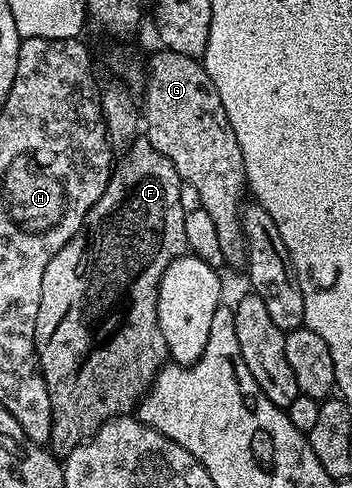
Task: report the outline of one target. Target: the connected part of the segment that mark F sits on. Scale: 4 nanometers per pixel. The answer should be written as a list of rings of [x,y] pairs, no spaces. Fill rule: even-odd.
[[[133,139],[128,142],[125,154],[121,162],[116,162],[115,168],[109,174],[109,182],[103,191],[103,195],[91,207],[91,211],[85,216],[81,230],[77,232],[67,244],[65,244],[54,257],[49,260],[43,271],[43,291],[39,295],[39,311],[33,328],[33,343],[35,346],[35,360],[41,370],[41,377],[47,383],[47,395],[51,397],[51,435],[48,444],[52,452],[58,458],[63,459],[75,447],[79,447],[84,441],[88,441],[98,429],[102,429],[109,421],[116,417],[132,414],[136,410],[140,400],[149,392],[157,374],[161,372],[169,357],[169,348],[163,339],[163,331],[157,322],[157,300],[159,299],[159,283],[163,279],[163,271],[171,267],[175,259],[186,256],[189,244],[185,231],[185,215],[183,203],[179,203],[179,191],[182,179],[175,171],[171,159],[167,155],[159,155],[155,147],[151,147],[148,139]]]

